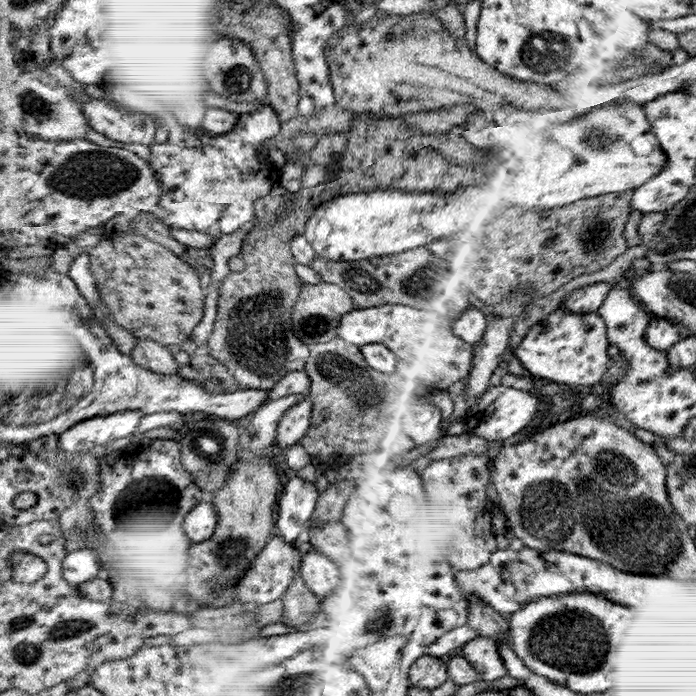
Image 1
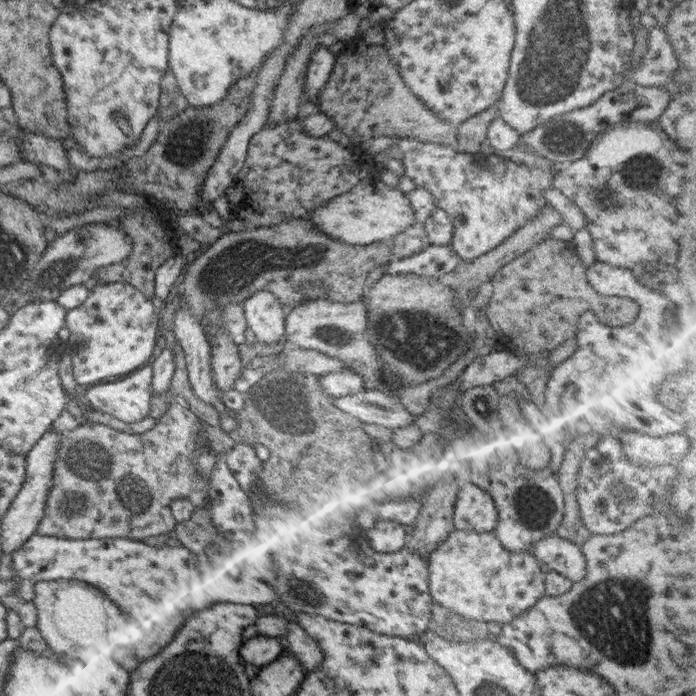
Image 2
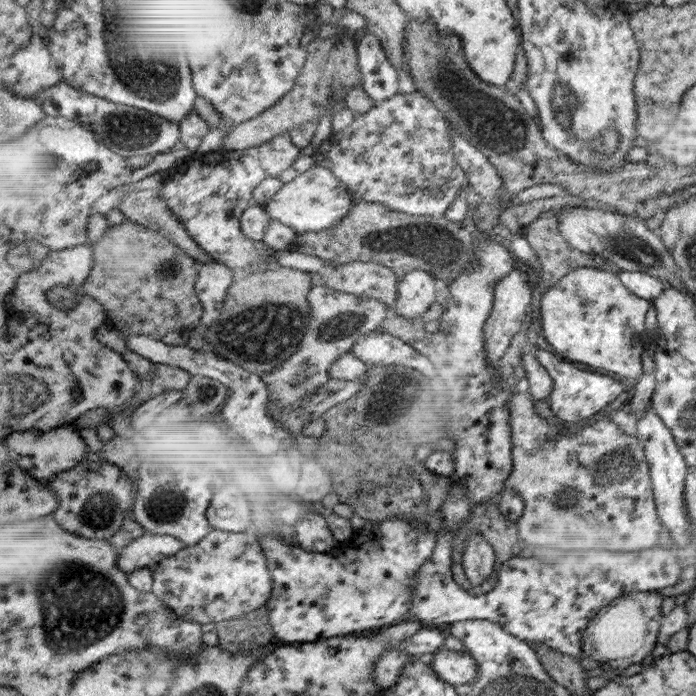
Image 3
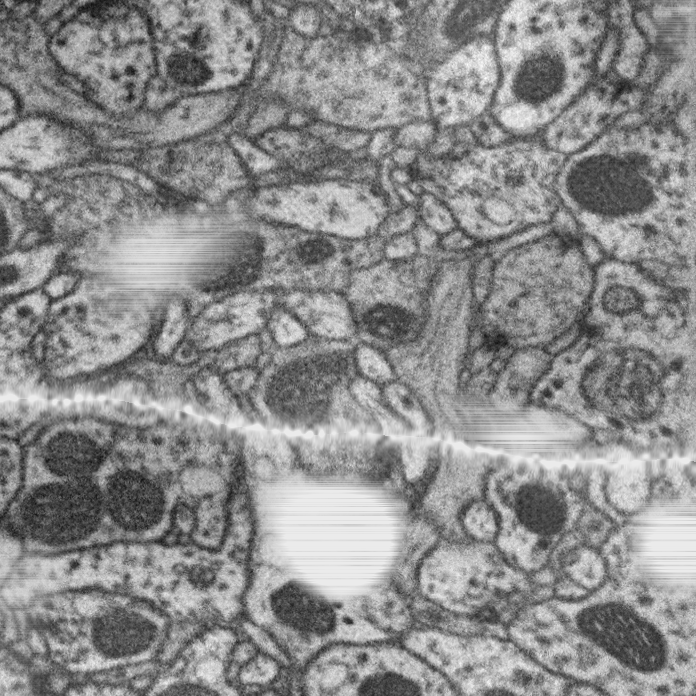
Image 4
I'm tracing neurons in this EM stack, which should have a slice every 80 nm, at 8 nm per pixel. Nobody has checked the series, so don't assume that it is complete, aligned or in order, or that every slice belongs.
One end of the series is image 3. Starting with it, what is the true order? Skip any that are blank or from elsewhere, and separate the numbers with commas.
3, 2, 4, 1

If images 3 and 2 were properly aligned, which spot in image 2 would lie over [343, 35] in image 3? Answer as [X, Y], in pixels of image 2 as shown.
[352, 50]

